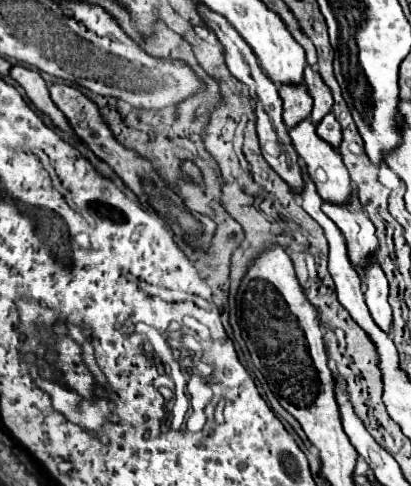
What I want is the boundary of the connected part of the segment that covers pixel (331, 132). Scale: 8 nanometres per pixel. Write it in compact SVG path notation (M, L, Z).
M327 113L327 115L319 121L317 131L319 131L319 137L323 137L327 143L339 147L339 141L341 141L341 125L337 123L337 119L335 119L333 113Z

